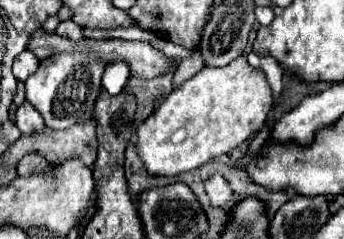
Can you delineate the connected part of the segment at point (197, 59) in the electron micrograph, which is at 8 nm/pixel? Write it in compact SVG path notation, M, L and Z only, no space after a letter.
M198 48L192 50L191 55L179 63L173 77L173 89L181 85L181 83L187 79L193 77L203 68L204 62L201 56L201 52L198 50Z

